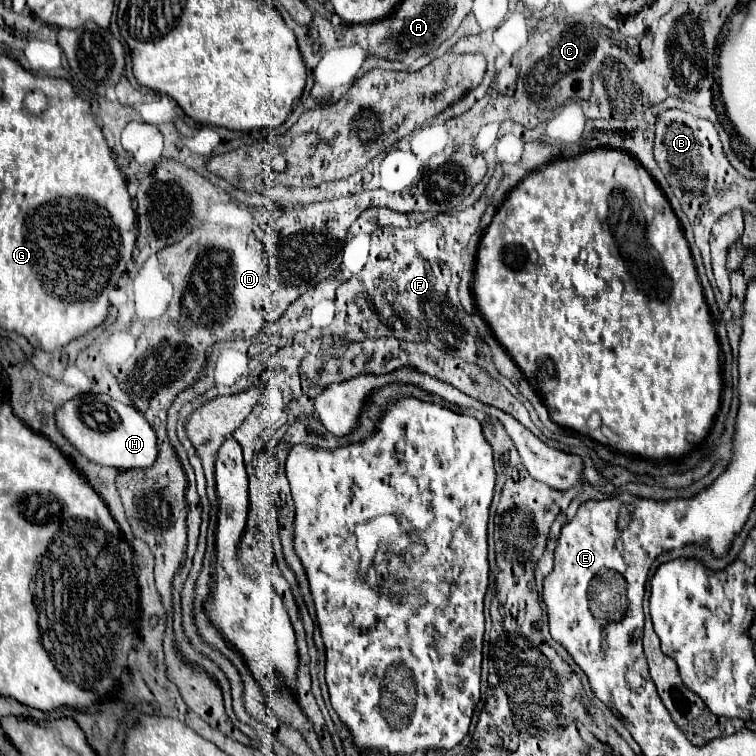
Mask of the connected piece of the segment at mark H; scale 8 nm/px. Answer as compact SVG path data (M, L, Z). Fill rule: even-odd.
M81 394L65 402L55 412L55 424L61 436L93 464L131 470L149 468L157 460L157 438L149 422L133 406L117 402L107 394Z

